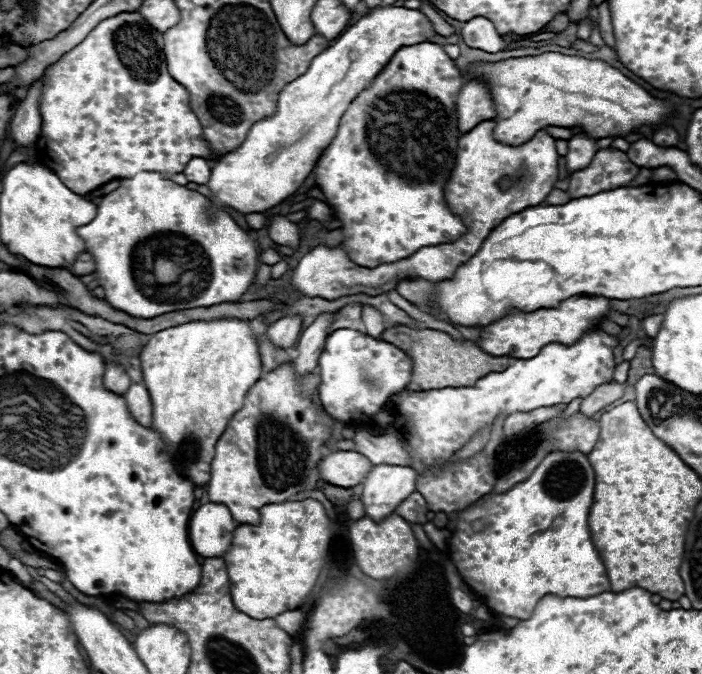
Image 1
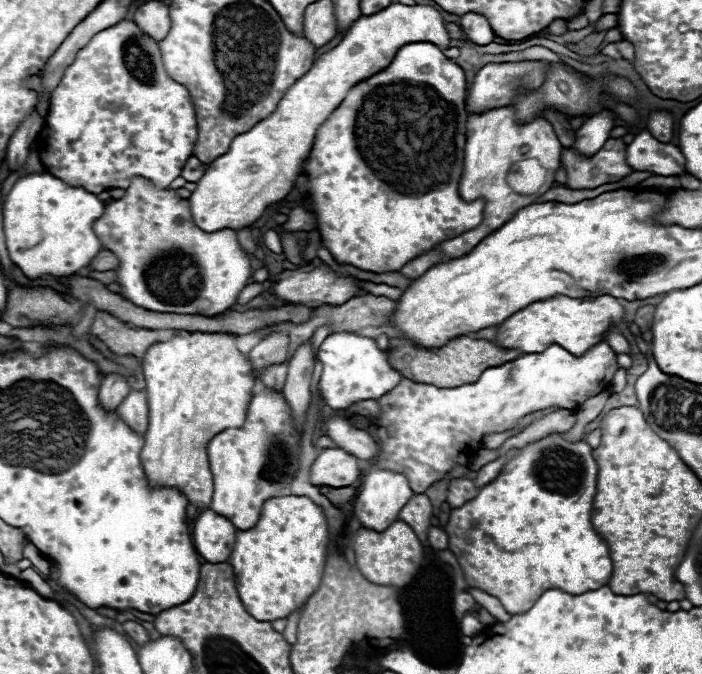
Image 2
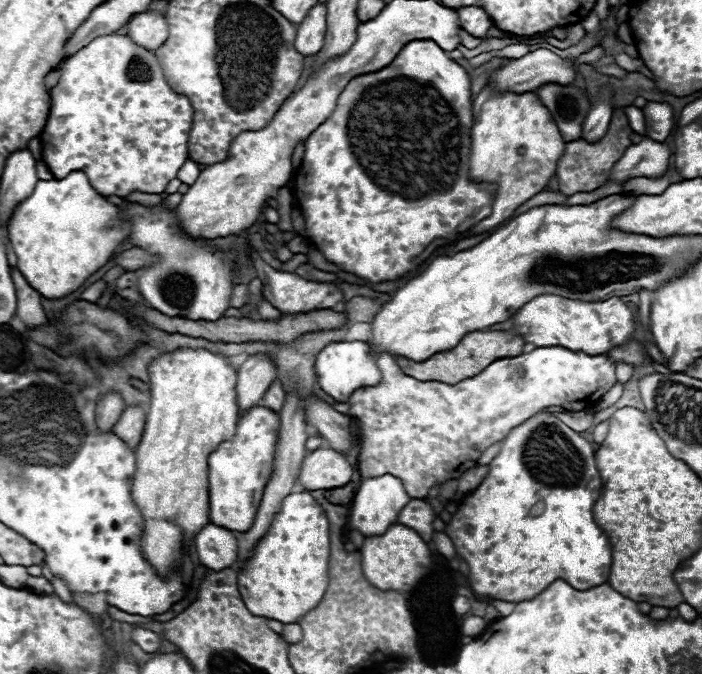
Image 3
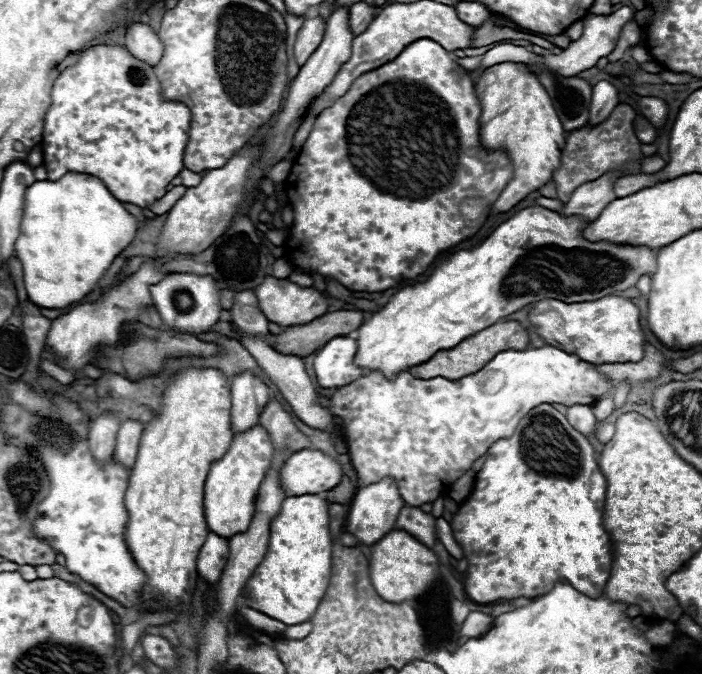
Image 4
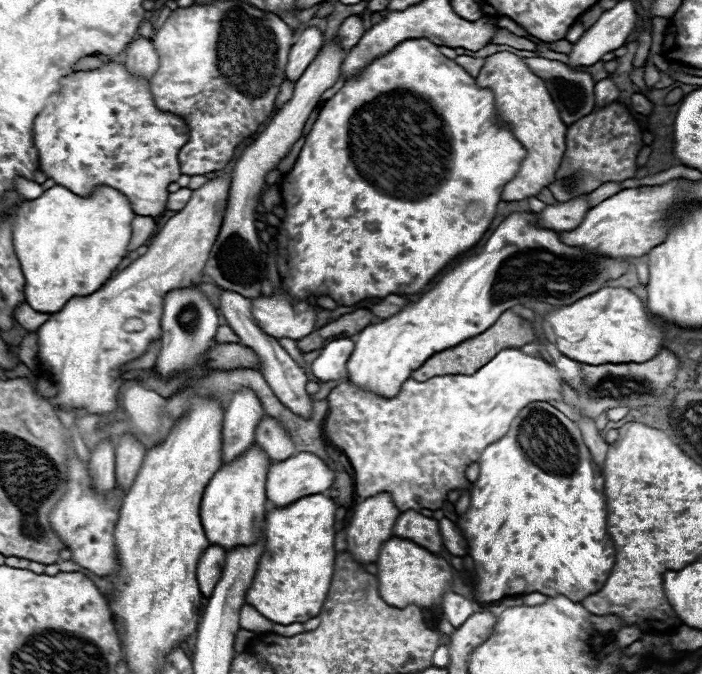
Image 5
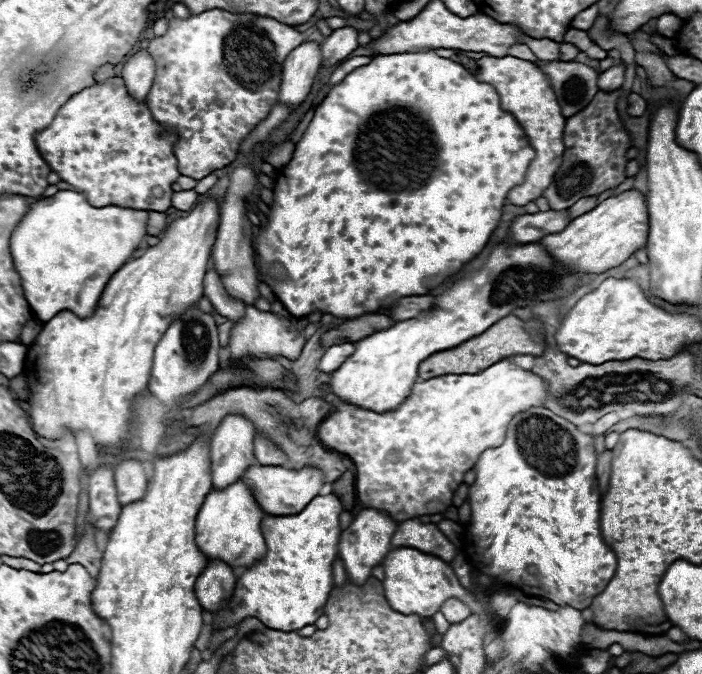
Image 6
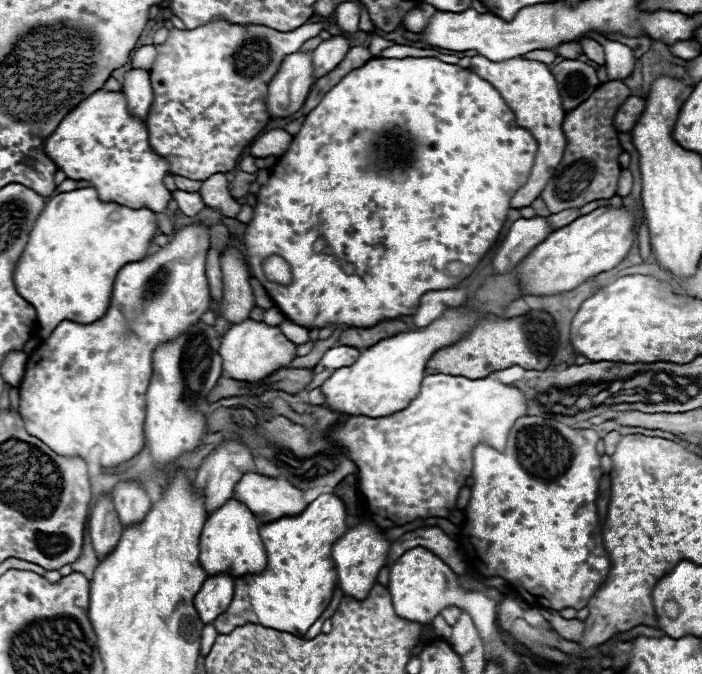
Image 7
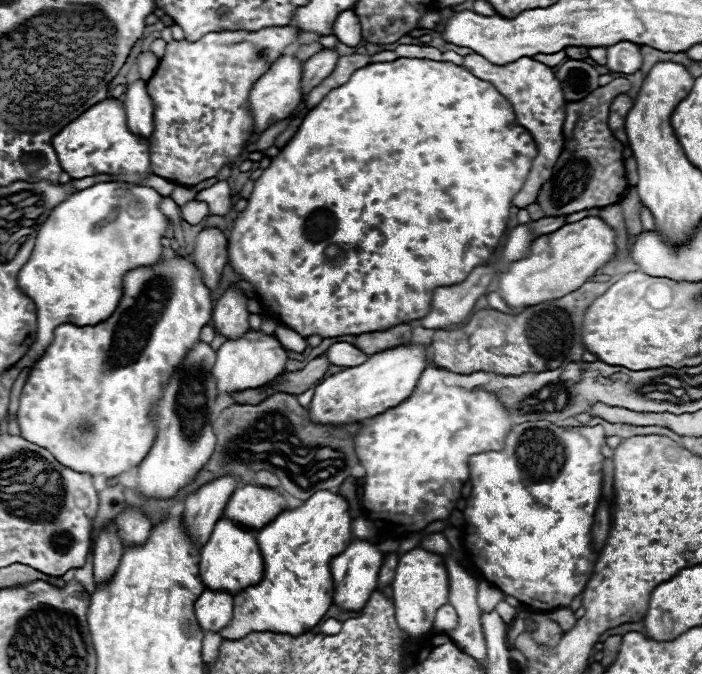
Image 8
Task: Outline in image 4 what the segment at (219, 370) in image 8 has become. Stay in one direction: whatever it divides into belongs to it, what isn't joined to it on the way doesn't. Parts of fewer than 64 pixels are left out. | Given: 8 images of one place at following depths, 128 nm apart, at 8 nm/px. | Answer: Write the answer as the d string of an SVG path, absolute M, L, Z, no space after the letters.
M266 276L254 292L264 316L280 328L308 324L308 320L324 316L328 308L328 298L324 294L314 288L300 288L288 278L278 280L274 276Z

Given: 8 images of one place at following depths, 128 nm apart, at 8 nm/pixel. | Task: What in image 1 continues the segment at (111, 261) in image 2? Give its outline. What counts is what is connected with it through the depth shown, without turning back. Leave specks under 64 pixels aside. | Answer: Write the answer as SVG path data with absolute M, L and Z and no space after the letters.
M80 254L78 260L68 268L70 272L76 272L76 276L86 276L86 274L92 274L96 270L96 262L92 260L90 254Z

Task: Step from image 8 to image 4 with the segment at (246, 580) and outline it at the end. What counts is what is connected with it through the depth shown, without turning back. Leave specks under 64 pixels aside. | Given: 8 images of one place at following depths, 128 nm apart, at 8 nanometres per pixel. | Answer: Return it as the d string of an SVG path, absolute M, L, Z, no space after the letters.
M254 426L238 436L234 436L230 450L210 466L204 484L204 518L210 532L220 532L220 536L236 536L236 532L246 532L254 516L256 494L260 484L272 464L274 448L268 432L262 426Z

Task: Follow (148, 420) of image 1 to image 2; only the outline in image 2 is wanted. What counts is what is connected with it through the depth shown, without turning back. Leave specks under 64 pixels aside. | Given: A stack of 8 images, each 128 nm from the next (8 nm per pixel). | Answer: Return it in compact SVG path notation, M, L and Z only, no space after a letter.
M130 392L118 408L118 418L136 434L144 434L148 428L148 400L142 392Z

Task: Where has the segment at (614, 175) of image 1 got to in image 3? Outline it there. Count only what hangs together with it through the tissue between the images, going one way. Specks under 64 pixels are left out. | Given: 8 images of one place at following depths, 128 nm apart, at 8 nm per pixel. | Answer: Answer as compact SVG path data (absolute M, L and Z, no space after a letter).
M616 108L612 114L612 124L608 126L608 132L604 134L602 140L598 142L586 142L584 138L574 140L574 142L566 142L566 150L562 154L562 158L558 160L558 184L560 184L560 192L564 196L572 196L578 192L592 192L596 188L600 188L608 176L594 176L594 174L608 174L612 170L612 166L622 158L622 154L628 150L628 146L632 146L632 128L628 126L628 118L624 108Z

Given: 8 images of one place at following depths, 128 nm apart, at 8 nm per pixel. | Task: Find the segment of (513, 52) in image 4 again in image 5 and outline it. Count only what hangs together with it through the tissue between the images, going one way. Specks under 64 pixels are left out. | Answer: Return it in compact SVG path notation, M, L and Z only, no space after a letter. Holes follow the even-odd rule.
M456 56L456 64L460 64L470 76L478 76L480 68L484 66L484 58L472 58L472 56ZM526 58L526 64L546 82L550 96L566 126L590 114L594 108L594 80L588 72L574 70L564 62Z

